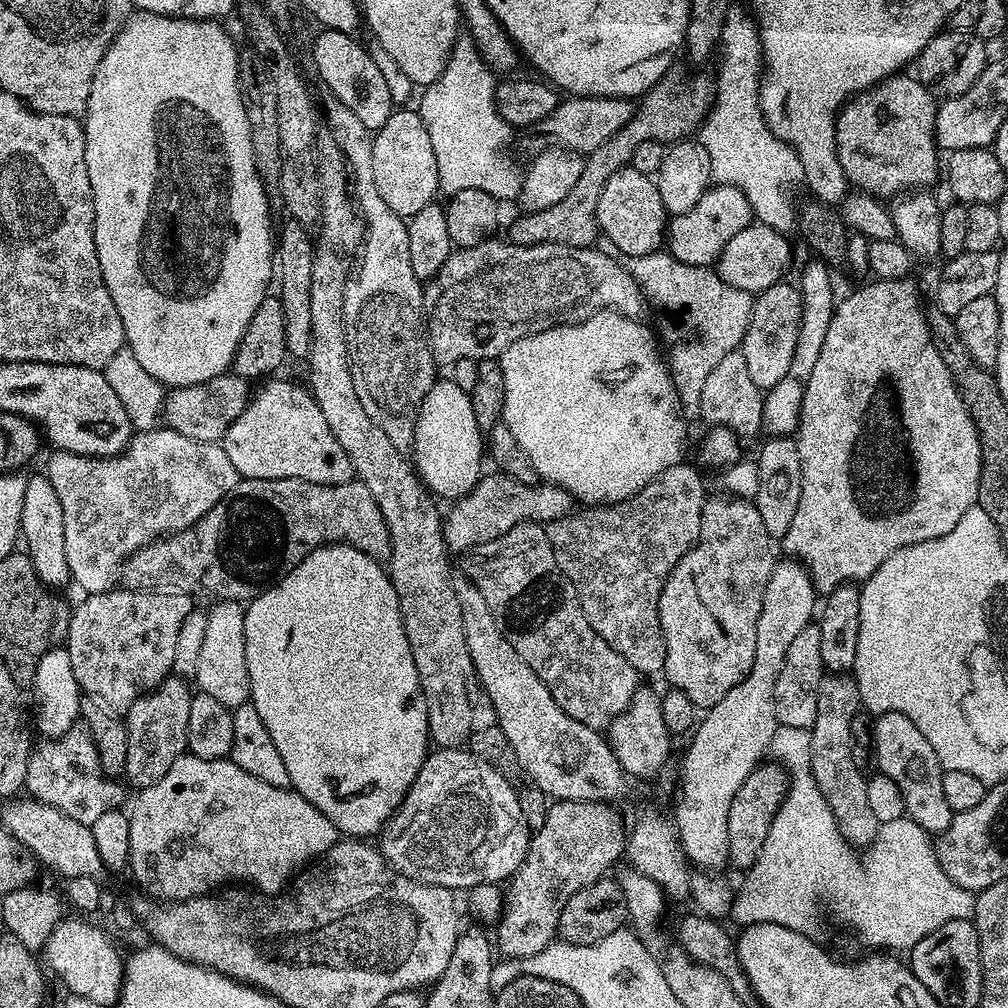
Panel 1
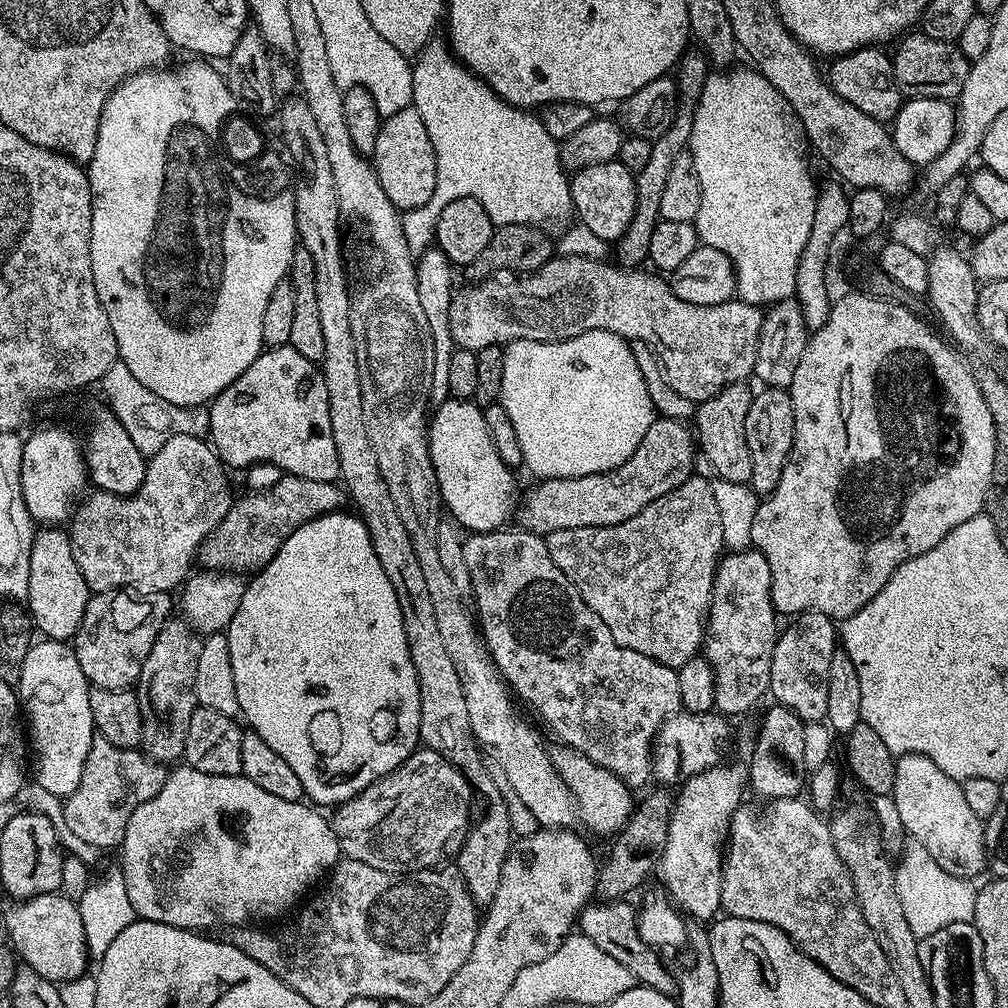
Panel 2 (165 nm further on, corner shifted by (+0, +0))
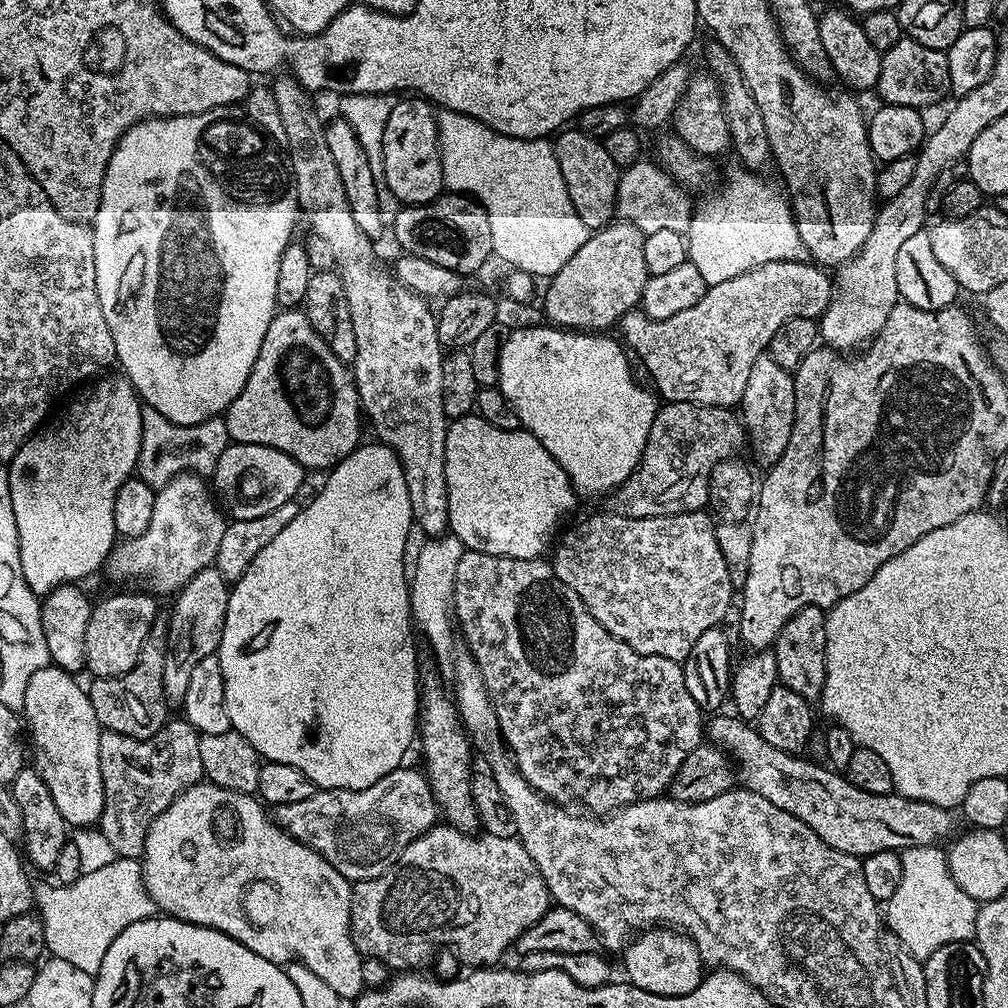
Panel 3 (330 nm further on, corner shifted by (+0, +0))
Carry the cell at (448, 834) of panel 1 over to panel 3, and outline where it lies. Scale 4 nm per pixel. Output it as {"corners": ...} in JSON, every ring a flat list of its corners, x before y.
{"corners":[[401,766,362,790,325,788,302,802,277,804,274,819,296,840,310,846,348,880,381,876,397,863,404,848,411,849,426,830,438,823,436,795,423,771]]}

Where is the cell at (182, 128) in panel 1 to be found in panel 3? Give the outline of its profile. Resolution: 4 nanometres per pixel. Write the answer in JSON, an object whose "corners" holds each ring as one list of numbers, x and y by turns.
{"corners":[[203,112,197,116,157,116,150,120,139,120,134,126,130,126,124,137,117,142,116,149,112,151,112,157,106,166,106,178,102,182,100,205,96,217,90,221,94,238,94,278,98,286,98,302,102,306,102,314,106,314,106,326,110,326,110,334,114,338,119,371,136,387,137,396,147,407,158,410,162,418,182,426,201,424,211,416,227,413,234,398,242,394,242,386,246,386,246,378,250,378,250,370,254,370,254,358,258,358,258,350,262,350,266,330,278,311,276,287,282,250,286,250,286,246,294,240,294,209,290,206,275,208,274,214,264,212,264,228,248,228,248,212,244,212,240,220,232,220,232,212,216,210,216,196,212,196,212,192,206,190,204,178,190,168,192,140,199,138,199,130,211,116,210,112]]}

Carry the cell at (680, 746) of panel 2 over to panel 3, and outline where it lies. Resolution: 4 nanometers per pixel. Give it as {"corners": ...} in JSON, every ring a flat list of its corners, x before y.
{"corners":[[724,714,713,715,707,721,706,736,730,754,739,783,754,794,762,794,766,802,774,802,778,810,806,822,826,846,863,858,914,846,940,846,953,835,953,813,949,809,899,794,866,794,866,790,851,784,847,775,823,763,803,760,803,755,770,746,749,721,735,714,720,715]]}

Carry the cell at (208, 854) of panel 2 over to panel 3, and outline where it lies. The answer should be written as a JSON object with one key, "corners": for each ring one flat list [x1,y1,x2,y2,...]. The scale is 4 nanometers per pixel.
{"corners":[[209,782,180,792,154,818,146,834,140,869,150,898,163,915,218,930,275,964,285,966,293,961,305,964,337,991,341,1001,355,1001,365,991,362,957,352,941,350,926,353,881,338,874,322,854,280,827,255,795,223,789]]}

